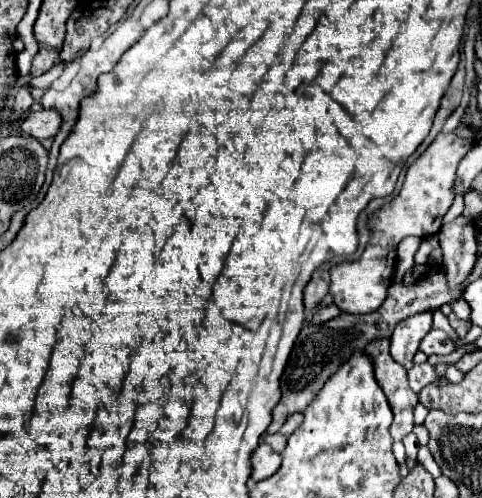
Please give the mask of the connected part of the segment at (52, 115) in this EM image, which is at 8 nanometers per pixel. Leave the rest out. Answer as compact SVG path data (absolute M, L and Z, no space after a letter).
M37 110L37 112L27 114L27 120L21 122L21 128L37 140L45 140L45 138L57 136L61 122L63 120L61 120L61 114L57 110Z

